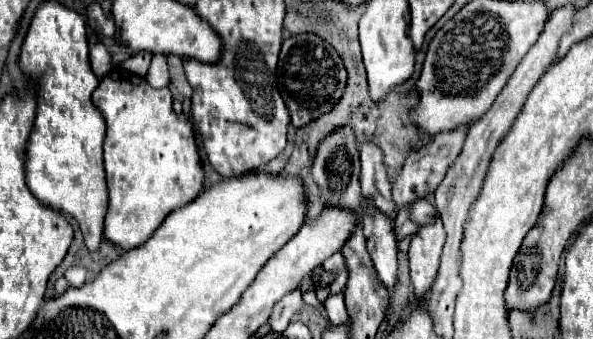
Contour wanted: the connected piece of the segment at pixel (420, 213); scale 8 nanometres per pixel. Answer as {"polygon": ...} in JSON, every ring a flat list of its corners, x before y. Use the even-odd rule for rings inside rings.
{"polygon":[[426,199,414,201,414,203,408,205,408,217,412,221,416,221,418,225,424,225,426,221,432,221,434,213,436,213,436,207,430,201,426,201]]}

